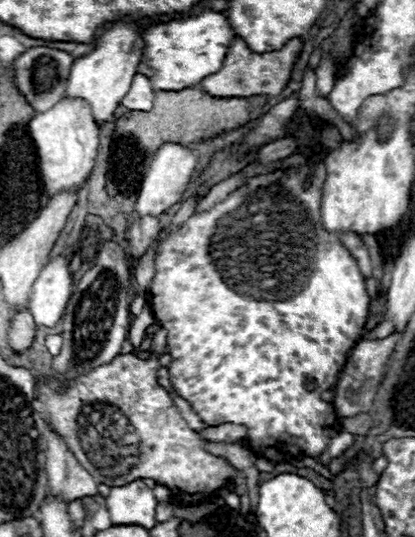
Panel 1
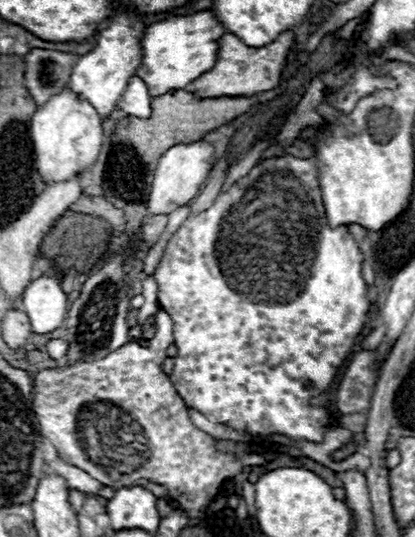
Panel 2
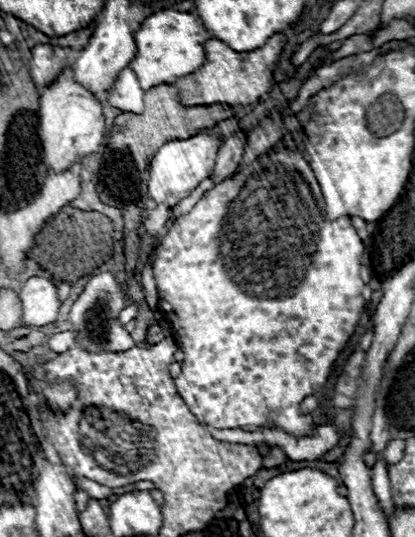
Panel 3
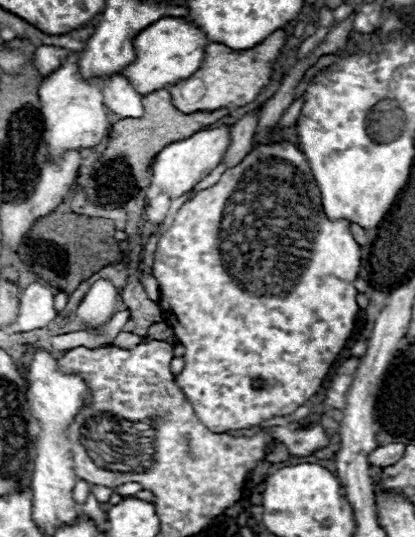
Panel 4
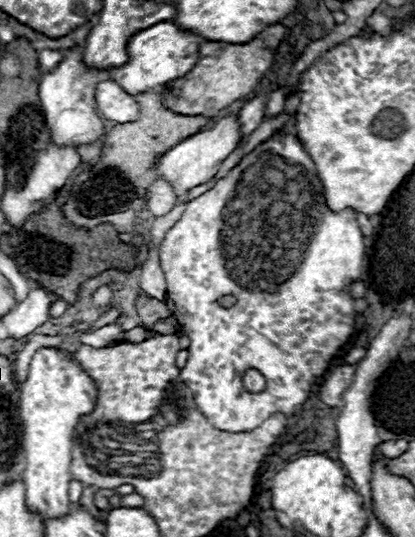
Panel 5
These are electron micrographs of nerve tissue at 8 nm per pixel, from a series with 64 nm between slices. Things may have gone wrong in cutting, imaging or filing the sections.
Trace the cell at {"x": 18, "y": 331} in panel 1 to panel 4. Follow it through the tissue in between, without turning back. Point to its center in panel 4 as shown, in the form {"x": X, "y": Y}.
{"x": 6, "y": 304}

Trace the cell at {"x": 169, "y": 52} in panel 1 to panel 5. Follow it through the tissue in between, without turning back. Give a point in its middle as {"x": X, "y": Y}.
{"x": 159, "y": 54}

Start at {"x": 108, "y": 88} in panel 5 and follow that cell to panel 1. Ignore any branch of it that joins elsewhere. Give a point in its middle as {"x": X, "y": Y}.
{"x": 140, "y": 97}

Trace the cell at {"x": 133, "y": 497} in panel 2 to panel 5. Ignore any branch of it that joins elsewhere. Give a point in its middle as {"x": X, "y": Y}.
{"x": 130, "y": 532}

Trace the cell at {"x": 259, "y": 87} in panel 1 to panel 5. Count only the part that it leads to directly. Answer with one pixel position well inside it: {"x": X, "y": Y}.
{"x": 225, "y": 73}

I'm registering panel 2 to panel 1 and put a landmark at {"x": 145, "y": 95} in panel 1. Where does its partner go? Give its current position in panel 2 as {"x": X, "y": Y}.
{"x": 146, "y": 100}

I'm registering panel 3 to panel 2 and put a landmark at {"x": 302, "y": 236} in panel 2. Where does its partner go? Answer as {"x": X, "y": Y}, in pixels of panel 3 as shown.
{"x": 304, "y": 233}

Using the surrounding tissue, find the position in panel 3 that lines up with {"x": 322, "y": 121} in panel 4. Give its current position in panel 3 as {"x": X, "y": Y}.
{"x": 321, "y": 118}

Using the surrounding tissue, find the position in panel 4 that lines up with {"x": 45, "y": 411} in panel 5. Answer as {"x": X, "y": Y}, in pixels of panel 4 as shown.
{"x": 48, "y": 409}

